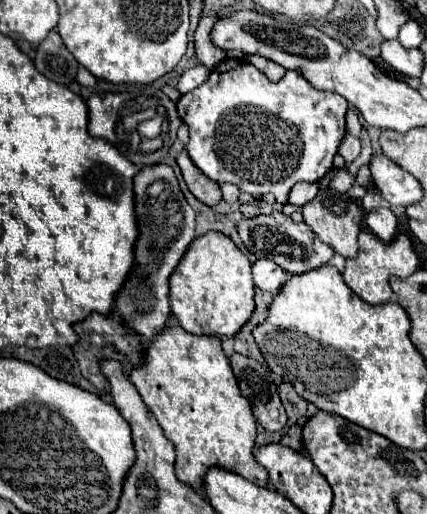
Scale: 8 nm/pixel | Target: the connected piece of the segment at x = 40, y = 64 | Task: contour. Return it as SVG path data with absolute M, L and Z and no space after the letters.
M52 31L52 35L48 35L44 43L40 43L40 47L36 49L34 65L42 75L60 85L68 87L76 81L78 63L72 53L64 47L58 31Z

